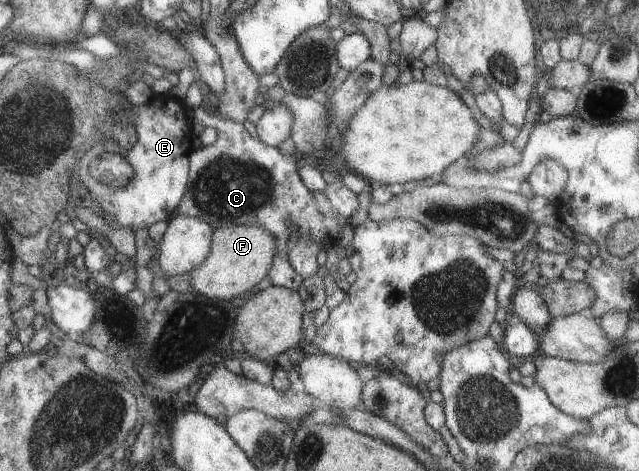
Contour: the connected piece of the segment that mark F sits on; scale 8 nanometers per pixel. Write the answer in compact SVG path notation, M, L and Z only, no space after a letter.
M235 224L215 229L213 246L207 260L190 272L191 292L202 294L210 299L230 301L242 297L265 276L269 276L273 260L277 256L277 238L263 226Z

